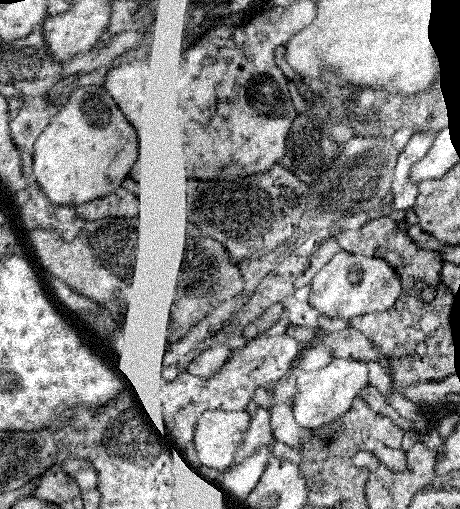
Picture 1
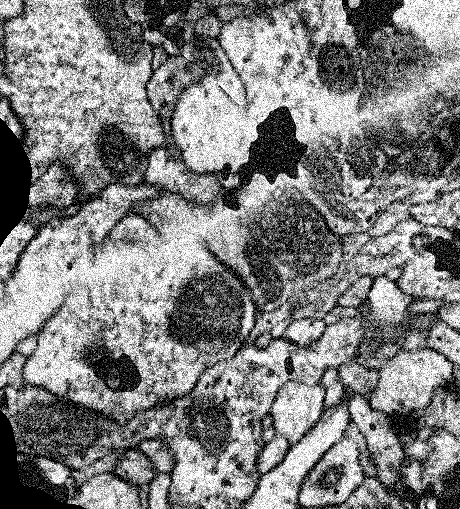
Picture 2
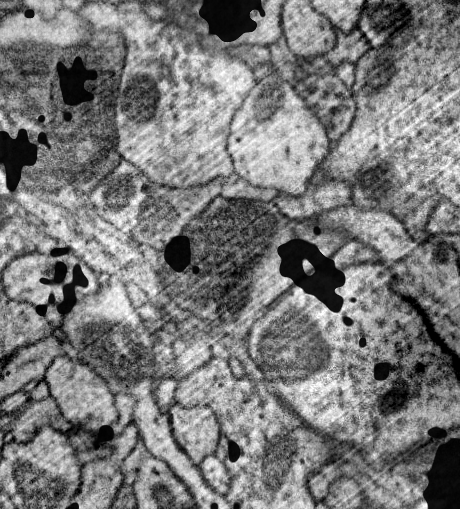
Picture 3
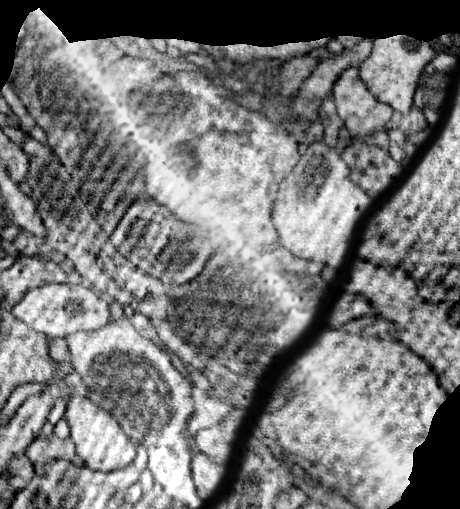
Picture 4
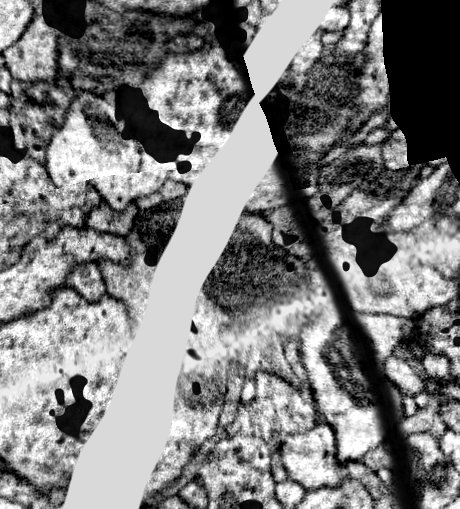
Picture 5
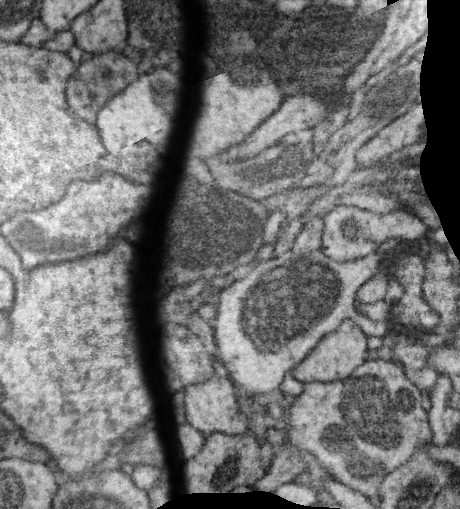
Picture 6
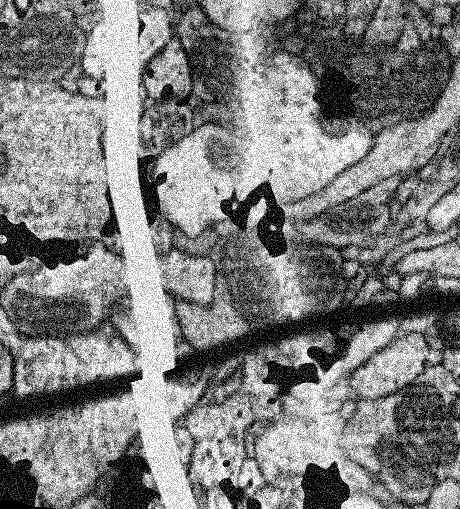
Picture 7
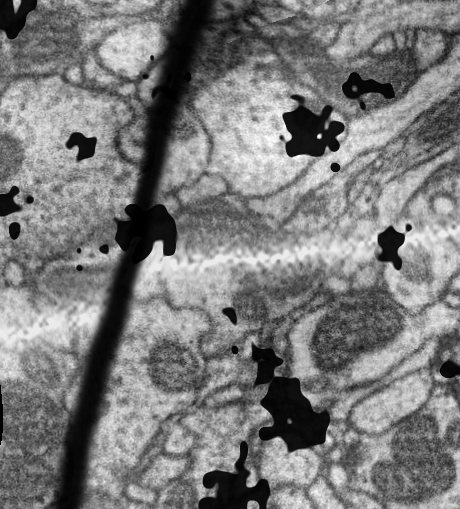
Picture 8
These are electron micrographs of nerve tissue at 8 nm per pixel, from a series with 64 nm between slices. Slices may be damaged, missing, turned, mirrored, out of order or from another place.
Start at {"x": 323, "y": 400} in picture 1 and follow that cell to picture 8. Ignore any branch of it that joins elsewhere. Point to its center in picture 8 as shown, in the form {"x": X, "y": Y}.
{"x": 381, "y": 411}

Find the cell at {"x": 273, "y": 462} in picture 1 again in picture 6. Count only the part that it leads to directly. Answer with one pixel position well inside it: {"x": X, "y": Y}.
{"x": 228, "y": 462}

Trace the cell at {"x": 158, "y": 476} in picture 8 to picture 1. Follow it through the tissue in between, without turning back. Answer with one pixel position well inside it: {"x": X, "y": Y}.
{"x": 57, "y": 486}

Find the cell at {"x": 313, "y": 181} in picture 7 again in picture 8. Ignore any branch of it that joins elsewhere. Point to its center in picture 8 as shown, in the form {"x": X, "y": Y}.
{"x": 270, "y": 127}

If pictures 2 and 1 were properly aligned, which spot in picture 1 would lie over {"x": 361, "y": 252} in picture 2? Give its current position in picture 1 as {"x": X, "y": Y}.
{"x": 271, "y": 273}

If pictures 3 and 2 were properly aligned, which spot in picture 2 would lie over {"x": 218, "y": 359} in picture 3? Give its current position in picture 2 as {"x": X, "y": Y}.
{"x": 281, "y": 340}

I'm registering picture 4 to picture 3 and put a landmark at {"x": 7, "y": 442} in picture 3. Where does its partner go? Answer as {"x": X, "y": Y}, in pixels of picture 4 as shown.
{"x": 28, "y": 479}

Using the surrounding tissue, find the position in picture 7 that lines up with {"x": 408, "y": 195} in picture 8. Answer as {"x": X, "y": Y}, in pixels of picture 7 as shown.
{"x": 453, "y": 215}

